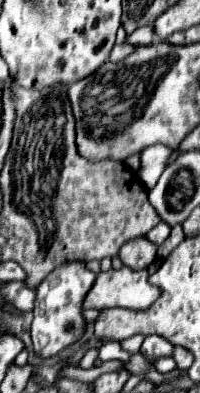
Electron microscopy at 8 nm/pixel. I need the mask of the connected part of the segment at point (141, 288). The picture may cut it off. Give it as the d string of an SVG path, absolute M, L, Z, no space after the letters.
M123 266L121 270L109 270L109 272L99 272L97 280L93 282L91 290L87 292L85 300L83 300L83 308L131 308L131 310L143 310L147 306L151 306L157 298L159 298L159 290L157 286L151 286L147 280L149 272L147 270L131 270L127 266Z

